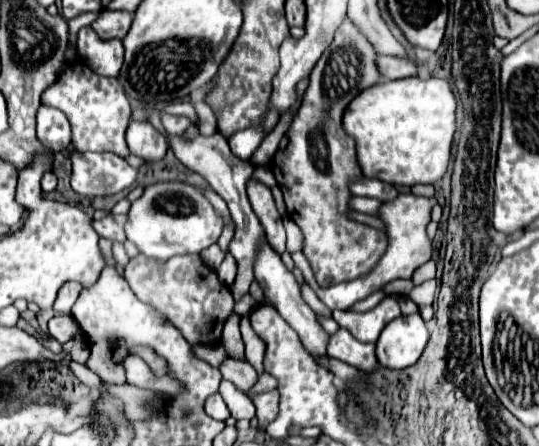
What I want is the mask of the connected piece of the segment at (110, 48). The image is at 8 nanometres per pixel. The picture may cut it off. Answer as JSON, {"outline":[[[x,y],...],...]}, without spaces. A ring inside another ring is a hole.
{"outline":[[[83,27],[77,39],[79,57],[101,77],[119,77],[123,65],[123,41],[99,39],[93,29]]]}

